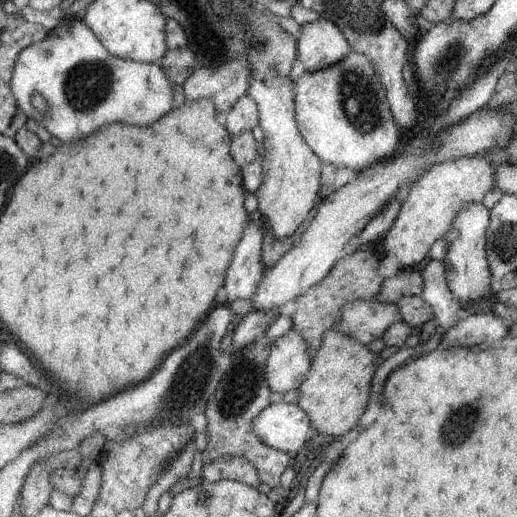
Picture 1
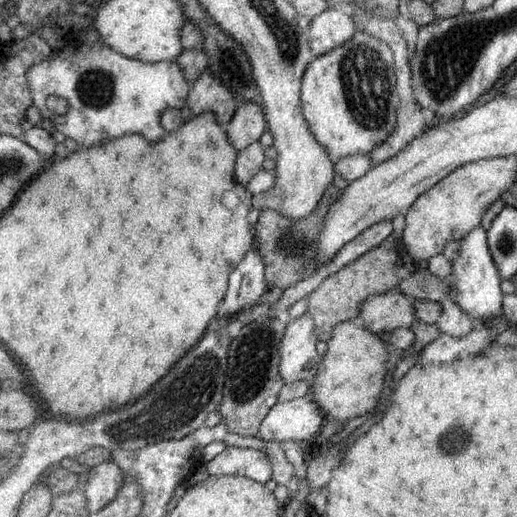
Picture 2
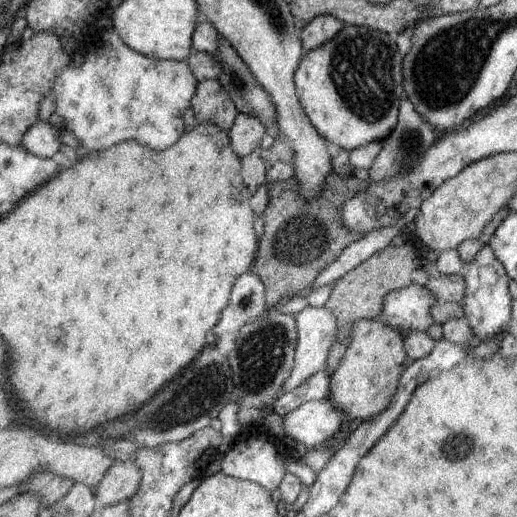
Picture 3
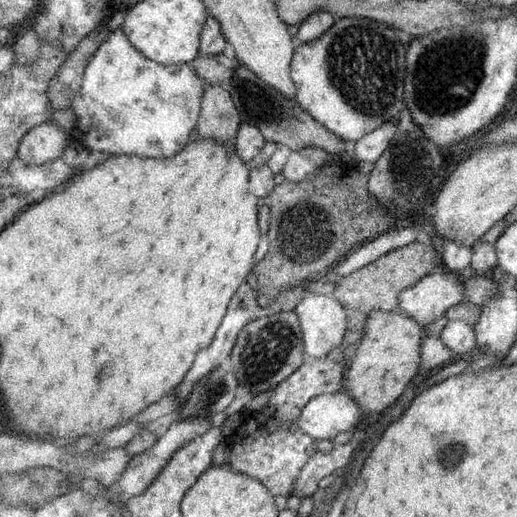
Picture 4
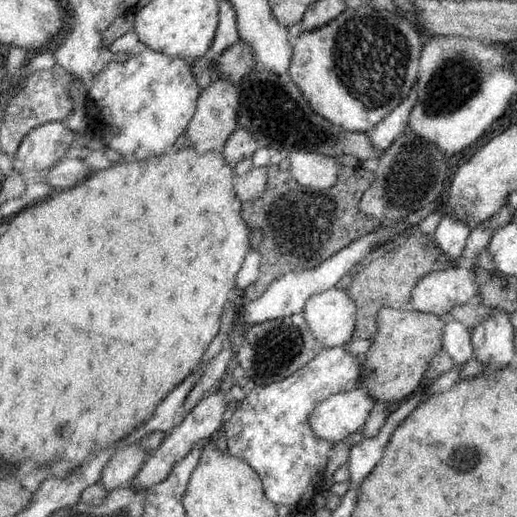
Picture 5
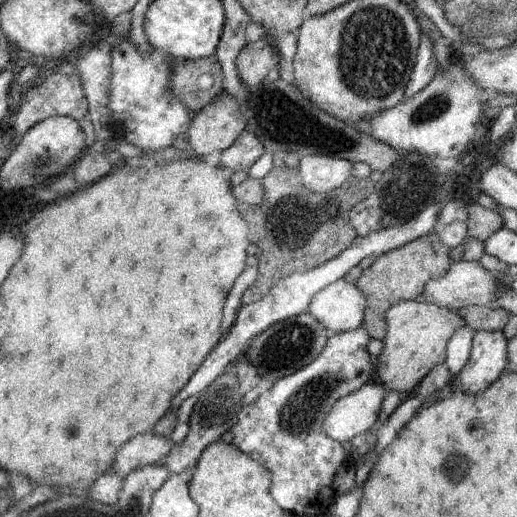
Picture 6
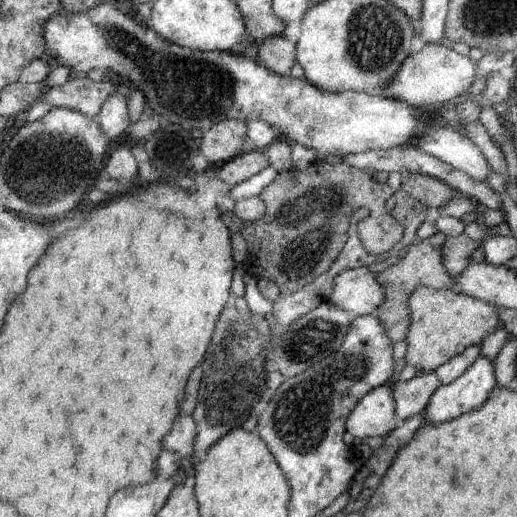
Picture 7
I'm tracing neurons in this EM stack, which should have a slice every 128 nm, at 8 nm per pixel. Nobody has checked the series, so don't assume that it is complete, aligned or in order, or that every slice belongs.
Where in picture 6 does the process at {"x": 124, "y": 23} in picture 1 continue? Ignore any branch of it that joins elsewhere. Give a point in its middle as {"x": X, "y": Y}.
{"x": 182, "y": 25}

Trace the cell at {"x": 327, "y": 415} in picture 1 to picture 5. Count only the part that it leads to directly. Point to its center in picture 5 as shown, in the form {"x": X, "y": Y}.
{"x": 395, "y": 369}

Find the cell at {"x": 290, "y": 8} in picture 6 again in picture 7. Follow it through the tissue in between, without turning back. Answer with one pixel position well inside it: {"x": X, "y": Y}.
{"x": 257, "y": 3}

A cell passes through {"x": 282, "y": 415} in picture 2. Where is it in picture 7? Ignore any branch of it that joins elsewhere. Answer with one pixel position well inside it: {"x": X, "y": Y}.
{"x": 376, "y": 416}

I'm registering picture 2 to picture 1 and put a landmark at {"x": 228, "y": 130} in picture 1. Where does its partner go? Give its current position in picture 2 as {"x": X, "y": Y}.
{"x": 229, "y": 132}

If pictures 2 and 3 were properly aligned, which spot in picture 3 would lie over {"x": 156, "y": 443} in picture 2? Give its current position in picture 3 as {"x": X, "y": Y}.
{"x": 157, "y": 442}

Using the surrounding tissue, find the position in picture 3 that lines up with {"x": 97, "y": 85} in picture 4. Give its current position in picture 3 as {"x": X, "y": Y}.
{"x": 101, "y": 85}

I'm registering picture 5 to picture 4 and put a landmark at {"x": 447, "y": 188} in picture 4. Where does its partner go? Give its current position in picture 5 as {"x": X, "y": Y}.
{"x": 447, "y": 184}

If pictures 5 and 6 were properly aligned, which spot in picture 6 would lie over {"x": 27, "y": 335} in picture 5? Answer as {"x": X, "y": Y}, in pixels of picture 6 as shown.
{"x": 30, "y": 330}

